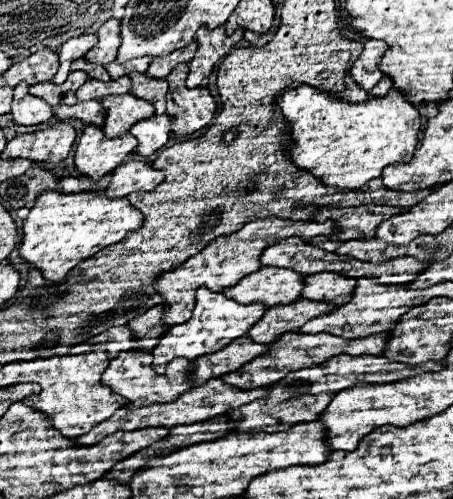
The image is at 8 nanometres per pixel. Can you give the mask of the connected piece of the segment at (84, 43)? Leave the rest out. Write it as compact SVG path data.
M80 35L80 37L74 37L74 39L68 39L60 51L58 51L58 57L60 57L60 69L56 73L56 77L52 79L56 85L64 83L68 73L70 73L70 63L84 57L94 45L98 43L96 35Z

